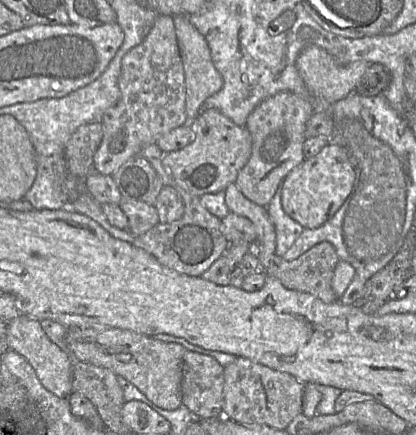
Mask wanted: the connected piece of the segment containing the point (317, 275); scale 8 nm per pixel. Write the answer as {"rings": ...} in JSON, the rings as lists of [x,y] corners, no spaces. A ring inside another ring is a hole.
{"rings":[[[320,242],[294,260],[288,261],[281,256],[274,255],[265,273],[267,276],[278,279],[288,289],[309,293],[329,304],[338,300],[332,287],[338,261],[339,257],[334,246],[329,242]]]}

